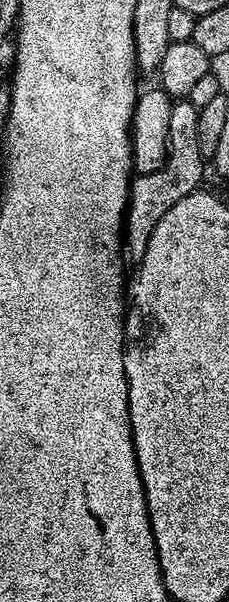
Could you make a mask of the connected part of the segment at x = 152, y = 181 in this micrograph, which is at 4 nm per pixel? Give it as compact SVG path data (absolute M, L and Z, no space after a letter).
M186 98L173 103L170 110L170 134L168 135L168 161L158 172L145 176L137 175L128 189L128 210L124 218L122 243L133 261L144 257L146 246L150 242L150 234L154 234L154 226L162 222L162 214L174 206L174 202L182 202L192 192L201 187L200 179L204 176L206 158L202 150L198 150L198 114L200 109L193 106Z

